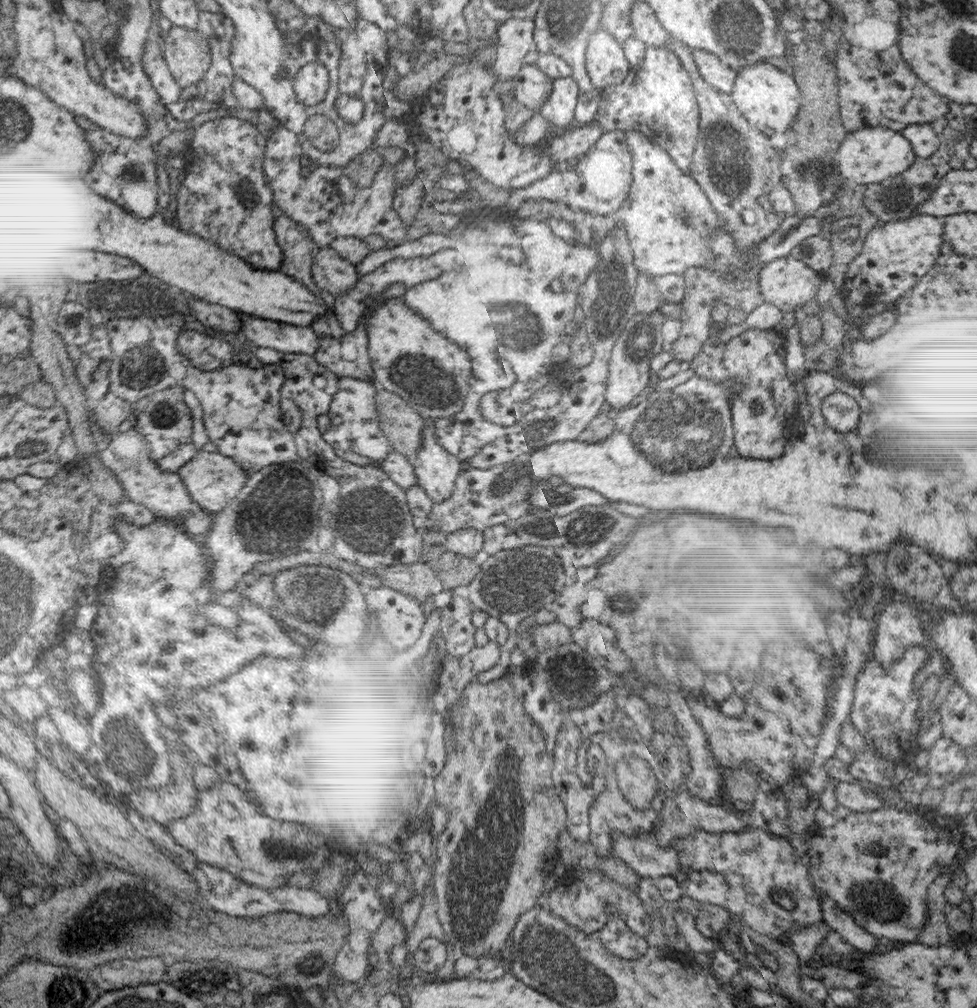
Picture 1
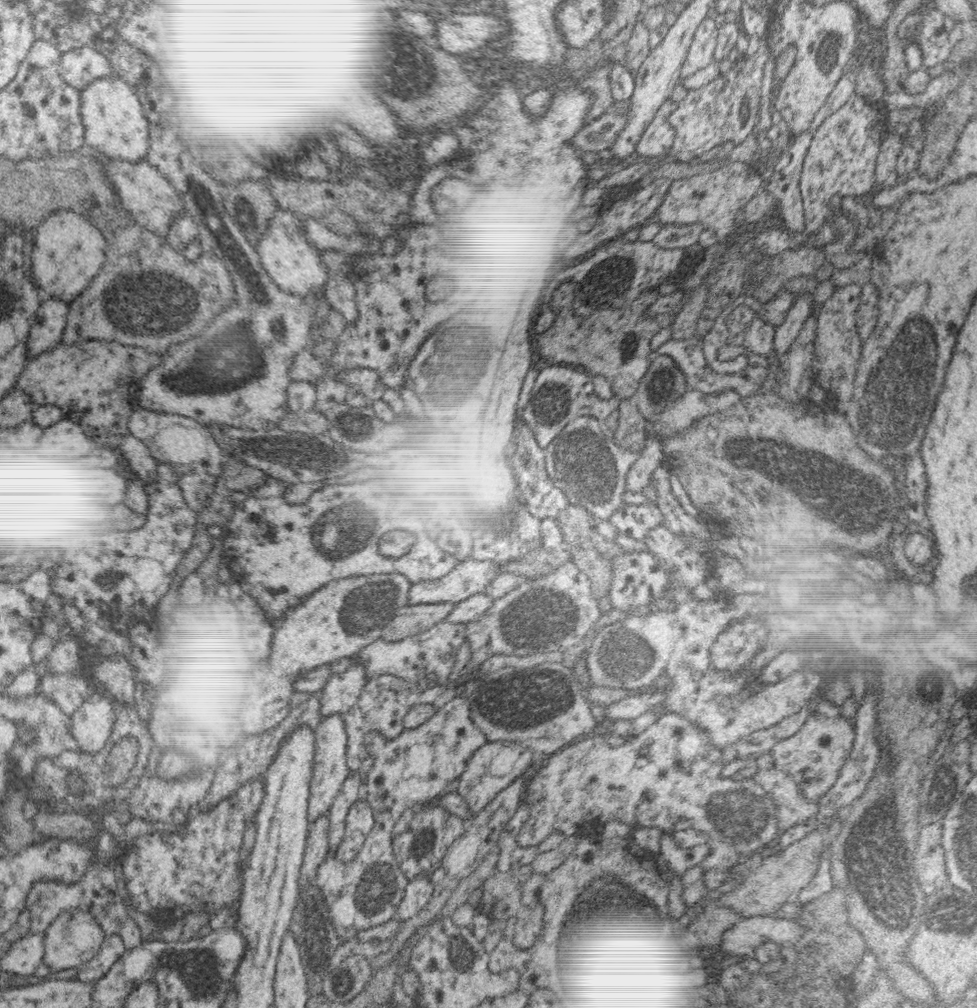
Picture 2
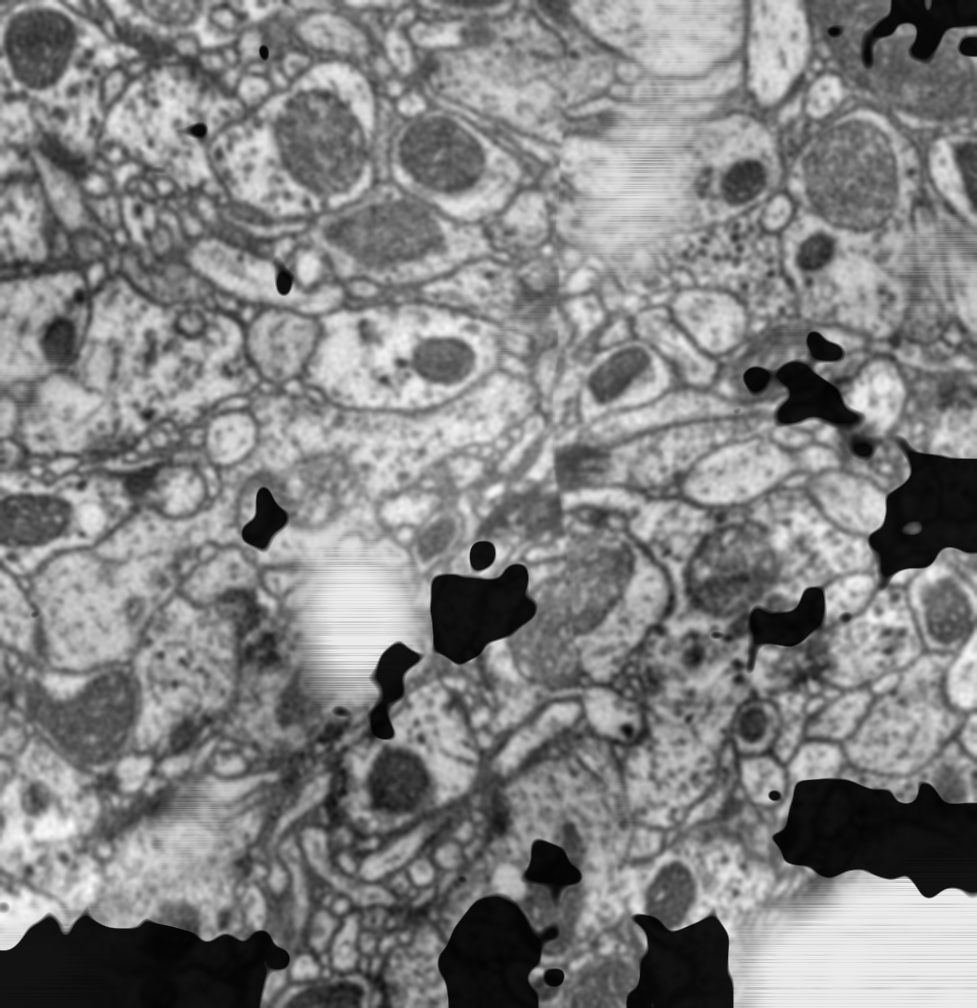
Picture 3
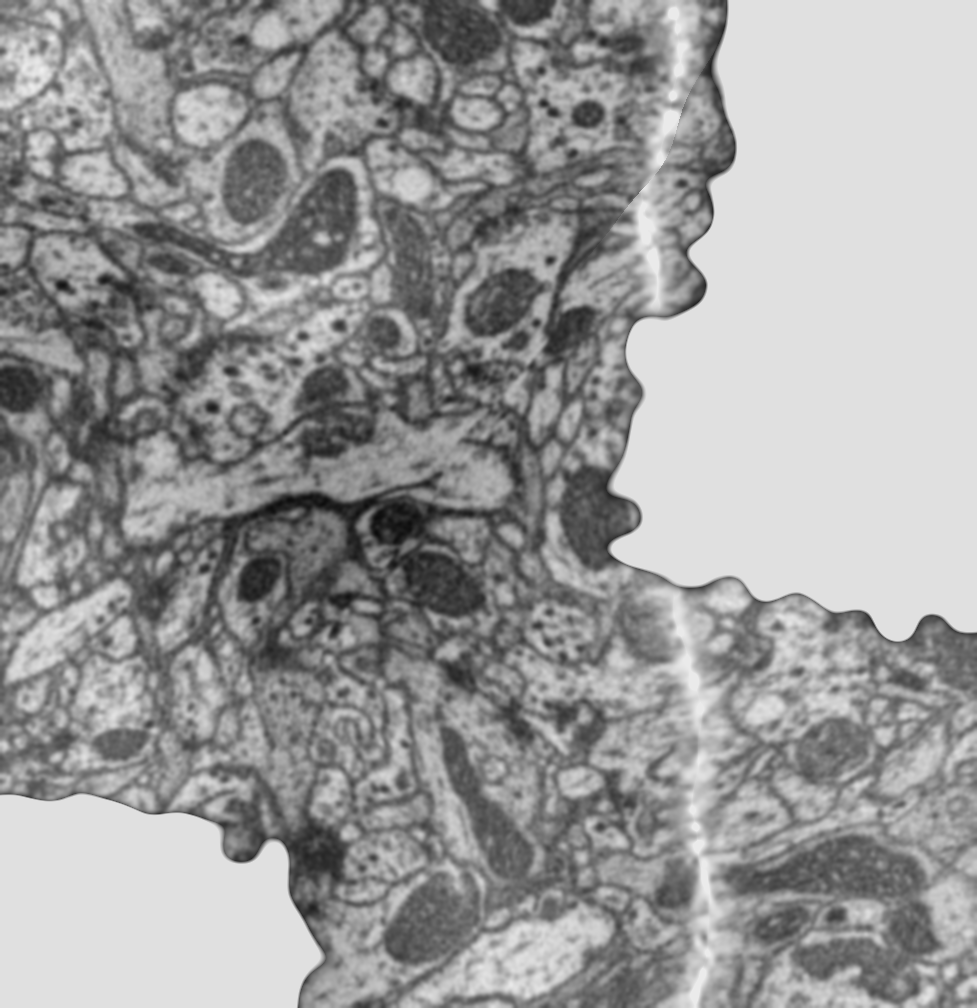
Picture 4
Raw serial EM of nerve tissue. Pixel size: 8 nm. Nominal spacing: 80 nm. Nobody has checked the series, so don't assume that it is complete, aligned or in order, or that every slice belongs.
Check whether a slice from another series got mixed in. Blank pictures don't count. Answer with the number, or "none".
3

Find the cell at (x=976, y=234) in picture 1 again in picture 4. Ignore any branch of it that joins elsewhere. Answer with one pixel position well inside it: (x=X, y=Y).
(x=4, y=251)

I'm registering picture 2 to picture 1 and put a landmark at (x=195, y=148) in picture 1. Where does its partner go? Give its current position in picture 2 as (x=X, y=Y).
(x=162, y=909)

